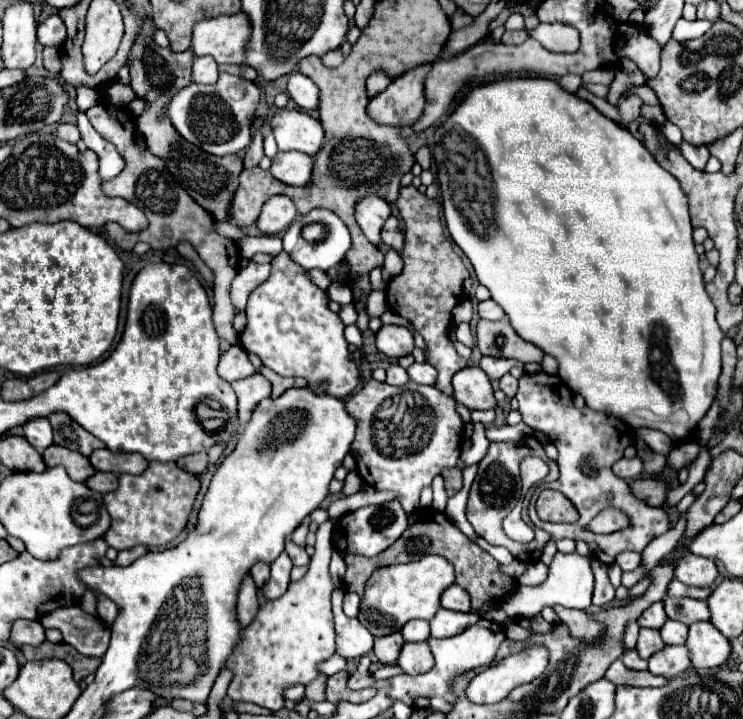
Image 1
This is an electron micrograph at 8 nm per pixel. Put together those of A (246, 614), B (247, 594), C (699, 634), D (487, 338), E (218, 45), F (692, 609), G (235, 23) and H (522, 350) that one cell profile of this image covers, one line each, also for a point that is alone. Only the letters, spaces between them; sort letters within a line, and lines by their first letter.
A B
C
D H
E G
F

